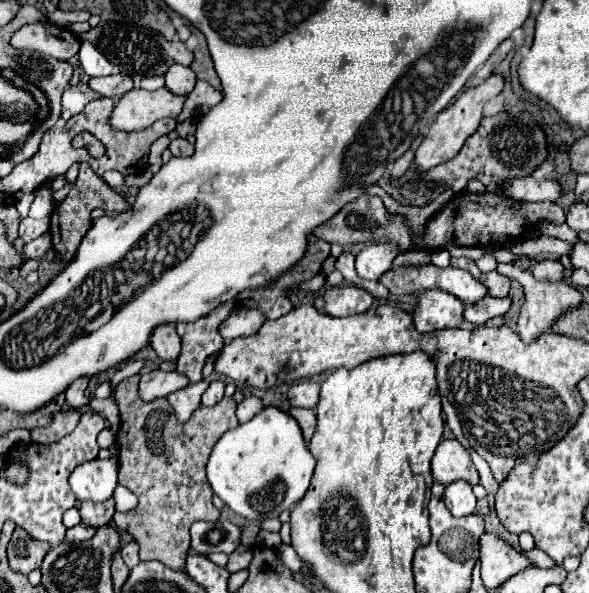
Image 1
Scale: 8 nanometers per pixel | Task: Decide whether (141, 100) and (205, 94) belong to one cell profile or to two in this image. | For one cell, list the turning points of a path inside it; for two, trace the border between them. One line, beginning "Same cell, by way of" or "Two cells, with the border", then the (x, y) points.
Two cells, with the border (175, 119), (182, 112), (185, 102), (188, 101), (188, 97)

